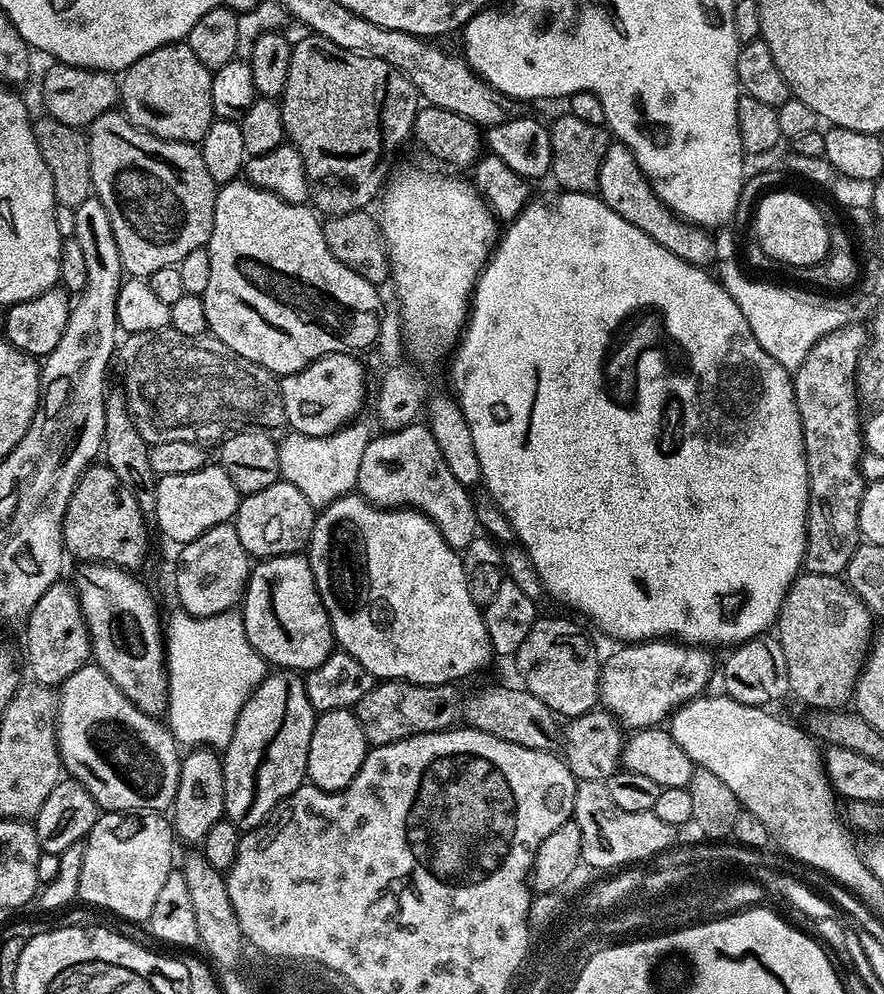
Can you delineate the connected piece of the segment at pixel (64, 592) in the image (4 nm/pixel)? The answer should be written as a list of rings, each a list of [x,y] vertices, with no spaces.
[[[58,582],[38,598],[38,602],[32,607],[32,613],[26,617],[28,629],[24,632],[24,652],[28,655],[28,668],[32,671],[31,679],[37,684],[59,686],[64,683],[74,670],[78,670],[89,663],[92,650],[92,638],[88,634],[88,626],[84,621],[80,598],[76,595],[76,589],[71,583]]]

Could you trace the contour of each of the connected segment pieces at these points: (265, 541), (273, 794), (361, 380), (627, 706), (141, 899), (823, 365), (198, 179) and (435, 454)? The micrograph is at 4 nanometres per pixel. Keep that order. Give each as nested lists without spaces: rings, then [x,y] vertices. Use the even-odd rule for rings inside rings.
[[[281,478],[275,484],[266,486],[266,490],[247,493],[241,499],[234,523],[238,538],[248,551],[249,557],[267,558],[290,556],[307,549],[316,518],[317,513],[310,506],[310,502],[306,502],[302,490],[298,490],[298,486],[290,486]]]
[[[279,669],[265,675],[262,683],[252,692],[251,698],[242,706],[234,734],[228,747],[223,749],[224,785],[226,802],[224,815],[241,833],[249,832],[267,820],[269,814],[290,795],[295,788],[305,783],[308,774],[308,751],[310,734],[314,734],[318,713],[310,706],[303,677],[293,669]]]
[[[332,352],[318,358],[301,372],[280,380],[282,406],[286,410],[286,424],[291,431],[304,436],[328,436],[345,424],[351,424],[364,408],[368,396],[368,380],[357,357],[350,352]]]
[[[657,638],[628,642],[603,661],[600,670],[600,704],[625,729],[655,728],[663,725],[676,709],[705,695],[712,676],[712,656],[707,647]]]
[[[104,812],[97,815],[90,834],[83,841],[84,857],[77,897],[124,920],[147,921],[166,878],[174,871],[172,844],[172,825],[159,812]]]
[[[850,322],[844,328],[834,330],[830,334],[826,334],[826,338],[822,338],[810,350],[810,354],[806,354],[806,362],[802,362],[800,368],[795,369],[794,379],[792,381],[792,389],[796,395],[796,405],[798,406],[798,414],[802,422],[802,434],[804,435],[804,457],[806,458],[806,470],[808,471],[808,537],[806,538],[806,550],[804,551],[803,567],[809,572],[820,575],[832,575],[839,577],[841,574],[847,573],[848,563],[856,549],[862,543],[860,534],[860,523],[858,522],[858,510],[862,502],[862,494],[864,493],[866,482],[860,473],[860,457],[866,451],[864,445],[864,436],[860,433],[860,416],[856,413],[858,409],[858,396],[855,391],[856,385],[856,367],[860,361],[860,354],[866,347],[866,328],[856,322]]]
[[[120,110],[102,114],[93,124],[88,125],[86,135],[90,150],[92,190],[102,202],[102,206],[106,206],[106,214],[110,214],[110,226],[114,226],[114,242],[118,242],[118,254],[122,254],[122,266],[129,277],[147,278],[154,274],[154,270],[162,270],[162,266],[179,266],[182,258],[186,258],[186,254],[190,254],[190,250],[198,250],[207,245],[214,226],[214,206],[216,205],[218,185],[210,178],[210,173],[206,170],[206,162],[202,162],[202,154],[196,144],[186,144],[182,140],[164,140],[162,137],[146,131],[145,128],[137,128]]]
[[[409,422],[404,428],[385,431],[384,436],[373,435],[368,441],[366,451],[362,454],[362,462],[358,465],[358,482],[355,491],[382,508],[414,508],[417,512],[428,516],[438,526],[442,538],[451,548],[462,550],[474,542],[478,535],[478,525],[474,506],[474,496],[471,491],[450,474],[450,466],[446,466],[446,458],[442,458],[442,450],[434,438],[431,427],[427,423]]]

